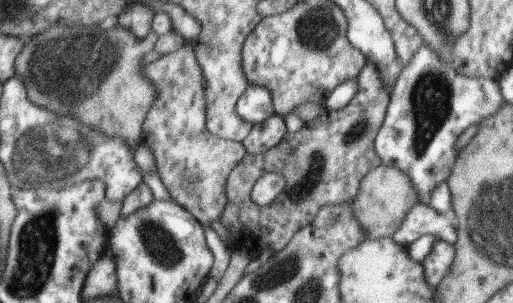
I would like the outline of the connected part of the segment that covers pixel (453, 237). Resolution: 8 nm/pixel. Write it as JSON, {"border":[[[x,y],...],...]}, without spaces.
{"border":[[[421,201],[408,212],[408,218],[401,224],[400,230],[392,236],[392,239],[397,244],[408,247],[418,238],[428,236],[437,236],[447,244],[455,244],[458,239],[451,220],[443,212],[435,210],[430,203]]]}

